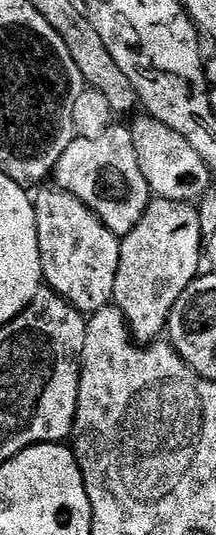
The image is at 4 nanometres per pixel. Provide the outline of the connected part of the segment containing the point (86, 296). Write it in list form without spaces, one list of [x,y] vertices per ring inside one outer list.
[[[58,188],[34,195],[43,281],[70,306],[94,312],[108,305],[117,279],[120,235],[112,232],[77,196]]]

